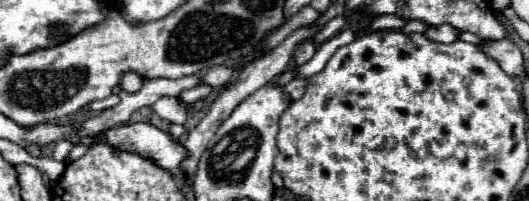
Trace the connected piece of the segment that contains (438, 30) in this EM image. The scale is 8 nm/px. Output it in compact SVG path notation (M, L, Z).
M442 24L442 26L432 26L426 36L434 42L442 42L442 44L452 44L460 38L460 30L456 30L454 26L450 24Z

